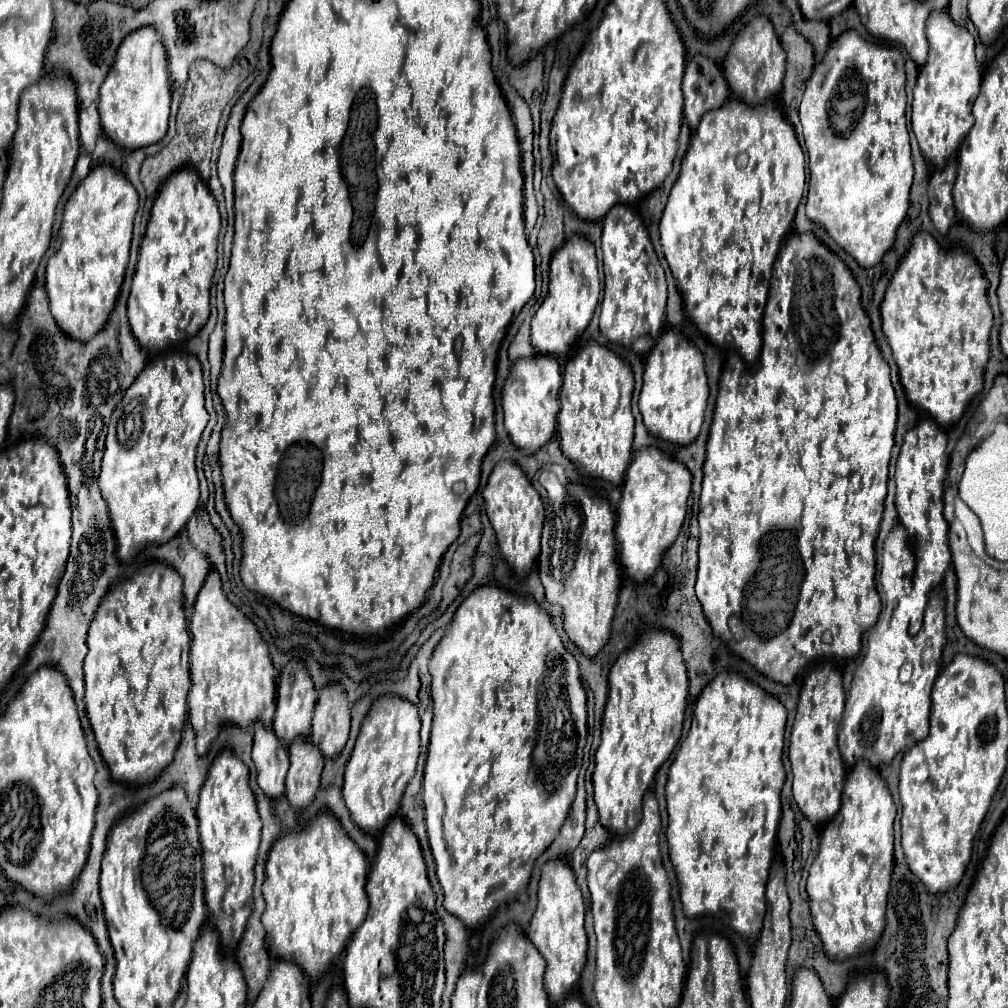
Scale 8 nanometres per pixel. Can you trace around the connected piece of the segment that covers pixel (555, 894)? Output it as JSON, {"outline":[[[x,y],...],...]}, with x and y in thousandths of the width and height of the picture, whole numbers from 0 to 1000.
{"outline":[[[544,853],[538,859],[534,875],[534,897],[524,919],[524,931],[542,952],[540,978],[548,994],[558,994],[571,978],[581,954],[581,925],[579,925],[579,893],[571,877],[571,869],[562,853]]]}

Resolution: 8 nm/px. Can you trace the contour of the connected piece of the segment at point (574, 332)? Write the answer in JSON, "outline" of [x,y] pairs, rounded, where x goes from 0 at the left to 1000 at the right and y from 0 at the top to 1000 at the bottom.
{"outline":[[[565,234],[548,254],[546,272],[544,272],[544,292],[528,315],[528,343],[534,351],[563,351],[571,337],[581,327],[583,319],[589,313],[593,294],[595,294],[595,276],[591,264],[589,242],[579,234]]]}

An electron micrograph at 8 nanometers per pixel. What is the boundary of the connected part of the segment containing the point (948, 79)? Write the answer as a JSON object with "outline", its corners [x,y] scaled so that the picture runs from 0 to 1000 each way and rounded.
{"outline":[[[925,12],[919,24],[923,42],[921,60],[913,65],[905,99],[905,129],[909,133],[915,155],[925,165],[937,165],[938,159],[950,149],[954,137],[964,127],[964,105],[972,89],[974,69],[966,54],[964,34],[950,26],[940,12]]]}

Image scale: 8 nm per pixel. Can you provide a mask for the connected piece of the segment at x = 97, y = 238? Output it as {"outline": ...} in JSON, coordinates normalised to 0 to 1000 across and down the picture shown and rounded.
{"outline":[[[109,163],[93,165],[67,196],[58,230],[60,244],[46,264],[50,308],[65,333],[87,339],[105,321],[127,264],[135,208],[135,187],[127,181],[121,169]]]}

